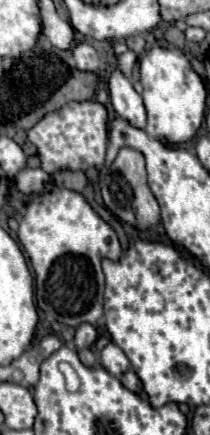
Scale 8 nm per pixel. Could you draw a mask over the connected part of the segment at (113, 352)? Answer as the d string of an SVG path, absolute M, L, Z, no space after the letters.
M110 342L102 352L100 352L100 360L102 360L102 368L106 372L110 372L112 376L120 378L128 368L130 368L130 362L126 358L126 354L114 344Z

